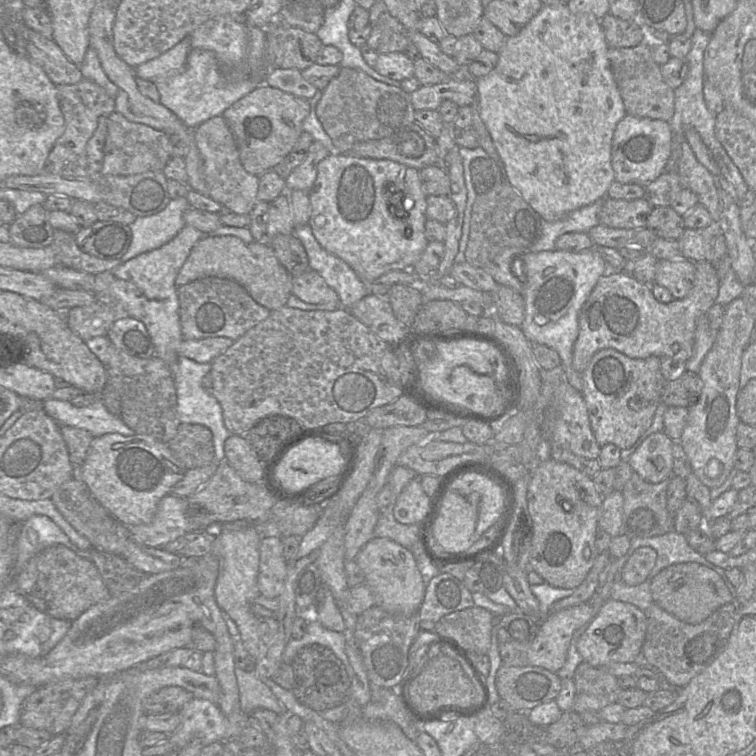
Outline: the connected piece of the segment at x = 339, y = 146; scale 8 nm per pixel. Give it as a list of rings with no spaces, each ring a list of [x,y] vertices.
[[[341,68],[322,91],[317,117],[338,153],[348,153],[358,143],[389,137],[415,122],[410,94],[401,87],[379,82],[358,68]]]

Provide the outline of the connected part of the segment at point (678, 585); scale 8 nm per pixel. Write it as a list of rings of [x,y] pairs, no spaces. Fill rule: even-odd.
[[[696,562],[664,568],[651,579],[650,591],[654,603],[688,624],[699,624],[721,606],[735,601],[718,573]]]

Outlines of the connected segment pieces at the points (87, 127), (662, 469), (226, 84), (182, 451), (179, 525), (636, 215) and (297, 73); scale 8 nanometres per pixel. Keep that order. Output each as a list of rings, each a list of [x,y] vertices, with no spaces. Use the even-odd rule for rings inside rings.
[[[86,79],[75,84],[56,87],[65,130],[50,151],[45,170],[65,179],[96,179],[97,176],[90,174],[88,168],[86,145],[98,126],[99,118],[115,111],[115,98],[110,97],[98,84]]]
[[[664,431],[649,435],[636,450],[630,455],[627,462],[633,472],[649,483],[659,483],[673,475],[673,444],[672,440]]]
[[[191,49],[186,67],[181,73],[154,82],[160,96],[159,103],[174,113],[186,126],[196,129],[214,116],[223,116],[228,107],[259,86],[250,78],[231,83],[229,79],[232,72],[232,69],[221,66],[213,52]]]
[[[180,423],[168,445],[186,470],[217,462],[212,432],[201,424]]]
[[[169,494],[162,498],[151,522],[128,527],[132,537],[150,547],[164,548],[188,532],[187,498]]]
[[[605,197],[598,215],[599,224],[617,229],[644,228],[653,208],[645,197],[634,200]]]
[[[293,68],[273,69],[266,76],[265,85],[307,100],[314,97],[318,91],[316,87],[303,78],[300,70]]]

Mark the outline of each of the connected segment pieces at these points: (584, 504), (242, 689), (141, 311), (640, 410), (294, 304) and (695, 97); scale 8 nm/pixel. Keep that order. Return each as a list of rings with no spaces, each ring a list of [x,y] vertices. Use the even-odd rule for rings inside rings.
[[[543,457],[533,469],[527,491],[527,505],[532,520],[529,568],[555,588],[575,590],[587,577],[598,556],[595,547],[596,533],[603,496],[593,478],[574,467]]]
[[[235,668],[239,689],[240,709],[250,716],[256,709],[266,709],[276,714],[288,713],[267,685],[262,681],[262,673]]]
[[[191,225],[183,229],[160,248],[140,254],[118,267],[95,274],[93,294],[97,300],[112,304],[118,313],[141,321],[155,348],[155,356],[170,367],[178,359],[178,346],[182,341],[179,317],[179,299],[176,278],[192,248],[204,234]]]
[[[606,348],[596,352],[581,372],[584,398],[591,429],[599,446],[632,447],[652,425],[654,414],[662,402],[666,380],[660,370],[660,357],[630,358]]]
[[[305,224],[302,226],[295,226],[293,233],[303,244],[309,259],[310,269],[318,272],[327,282],[327,284],[335,290],[339,296],[339,302],[328,302],[321,304],[310,304],[302,301],[294,294],[289,297],[286,306],[290,308],[296,308],[300,310],[322,310],[322,311],[334,311],[339,307],[350,308],[353,304],[368,295],[369,285],[363,282],[355,273],[355,271],[342,259],[331,254],[325,250],[317,241],[312,233],[311,226]]]
[[[698,28],[694,30],[691,38],[692,46],[689,53],[685,57],[688,64],[688,73],[683,82],[676,89],[674,89],[674,113],[669,121],[669,125],[672,134],[674,135],[674,139],[678,139],[682,142],[686,140],[684,137],[685,130],[689,128],[696,130],[703,143],[710,150],[715,159],[716,157],[722,157],[720,154],[721,150],[725,149],[715,137],[715,116],[709,112],[703,94],[703,58],[710,36],[711,34]]]

